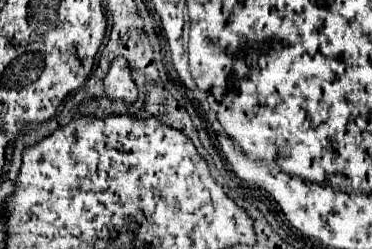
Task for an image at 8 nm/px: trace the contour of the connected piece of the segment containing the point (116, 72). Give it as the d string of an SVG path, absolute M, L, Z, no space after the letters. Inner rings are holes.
M118 57L112 61L104 77L104 91L110 101L124 101L128 105L136 103L138 87L132 79L132 69L124 57Z

